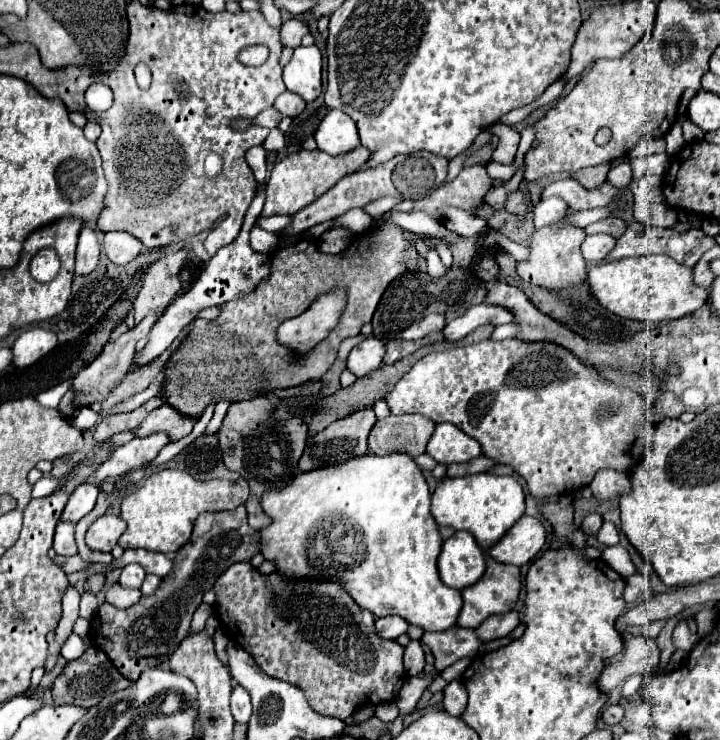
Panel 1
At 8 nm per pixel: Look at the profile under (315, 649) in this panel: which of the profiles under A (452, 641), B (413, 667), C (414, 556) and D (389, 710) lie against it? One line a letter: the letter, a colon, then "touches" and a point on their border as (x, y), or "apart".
A: apart
B: touches (403, 662)
C: touches (329, 581)
D: touches (385, 701)

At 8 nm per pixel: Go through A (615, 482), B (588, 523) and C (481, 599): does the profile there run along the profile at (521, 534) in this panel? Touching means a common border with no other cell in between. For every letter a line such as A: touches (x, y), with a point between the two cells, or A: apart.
A: apart
B: apart
C: touches (500, 561)

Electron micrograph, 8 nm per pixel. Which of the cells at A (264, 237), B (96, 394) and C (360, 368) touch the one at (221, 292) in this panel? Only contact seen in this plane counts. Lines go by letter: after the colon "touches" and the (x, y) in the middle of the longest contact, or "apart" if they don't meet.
A: touches (252, 247)
B: touches (154, 323)
C: apart

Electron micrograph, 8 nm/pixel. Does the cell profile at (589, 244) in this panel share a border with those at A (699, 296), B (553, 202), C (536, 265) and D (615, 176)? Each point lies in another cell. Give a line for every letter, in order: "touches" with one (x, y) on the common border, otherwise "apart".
A: touches (596, 263)
B: apart
C: touches (581, 251)
D: apart

